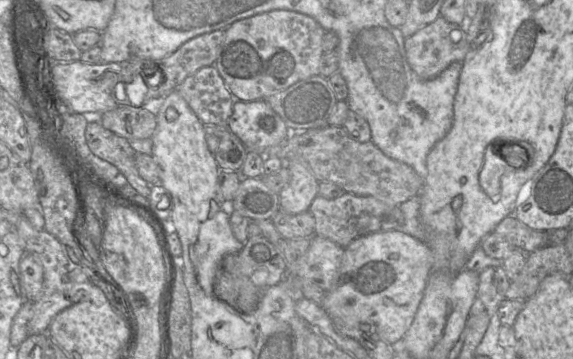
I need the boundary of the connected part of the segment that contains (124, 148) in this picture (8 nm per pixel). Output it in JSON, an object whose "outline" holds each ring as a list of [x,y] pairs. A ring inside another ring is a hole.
{"outline":[[[98,122],[87,124],[85,136],[90,151],[114,165],[126,177],[128,184],[147,199],[151,185],[139,175],[135,165],[136,151],[130,146],[129,141],[105,129]]]}

